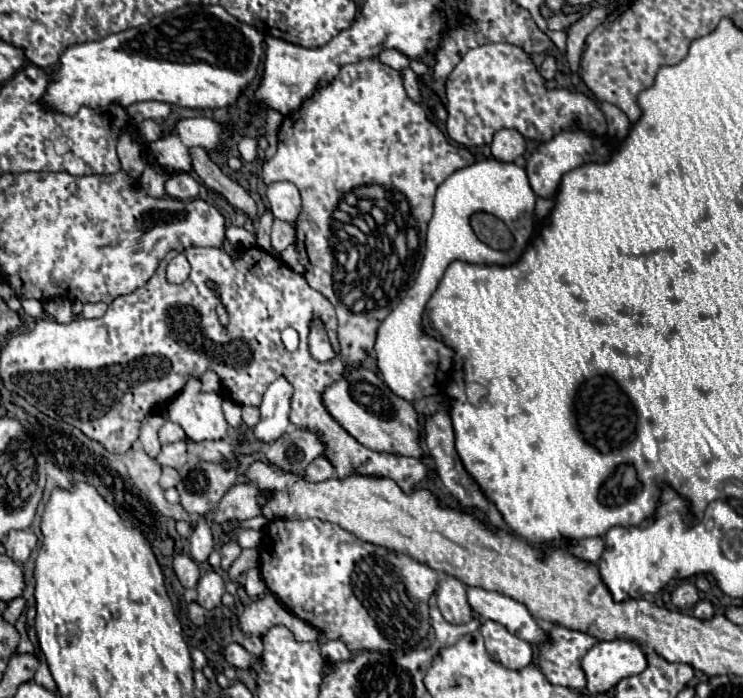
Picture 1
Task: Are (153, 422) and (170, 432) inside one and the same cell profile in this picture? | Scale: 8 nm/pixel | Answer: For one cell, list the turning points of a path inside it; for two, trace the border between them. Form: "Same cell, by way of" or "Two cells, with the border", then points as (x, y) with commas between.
Two cells, with the border (162, 446), (162, 444), (160, 443), (160, 439), (158, 437), (158, 433), (161, 427), (168, 420)

